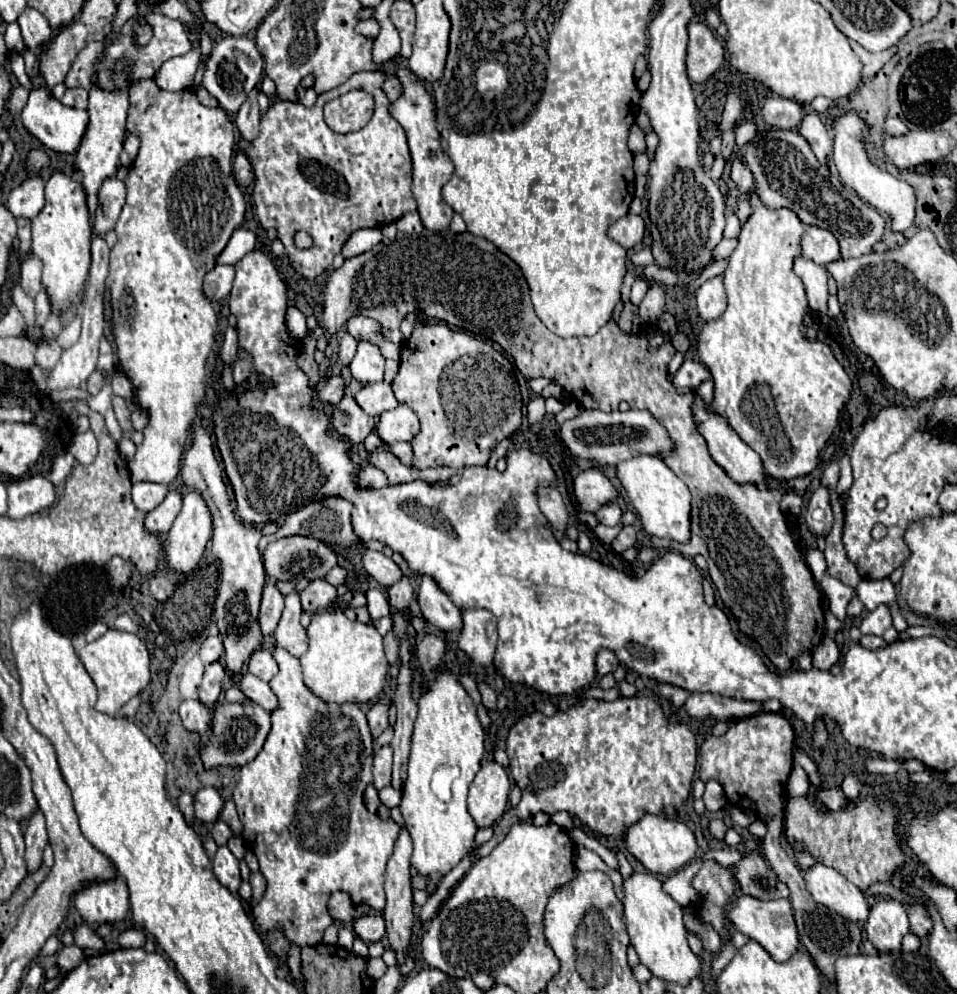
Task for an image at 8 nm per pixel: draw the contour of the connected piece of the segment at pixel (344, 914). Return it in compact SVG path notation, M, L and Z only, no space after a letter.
M333 893L333 897L329 899L327 907L329 907L329 915L337 923L353 921L353 903L349 901L349 897L345 893Z

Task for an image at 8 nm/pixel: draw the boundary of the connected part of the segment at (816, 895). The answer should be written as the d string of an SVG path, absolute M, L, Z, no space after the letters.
M813 865L805 871L807 891L819 905L853 921L865 923L869 917L869 903L859 887L847 881L837 869L827 865Z

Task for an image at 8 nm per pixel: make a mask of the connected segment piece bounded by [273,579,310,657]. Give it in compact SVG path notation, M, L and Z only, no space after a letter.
M301 579L297 583L297 591L295 593L289 593L285 597L285 611L283 611L283 617L273 633L275 637L275 643L281 645L281 649L289 651L293 657L301 657L305 651L307 651L307 643L309 643L309 637L307 637L307 631L305 627L299 623L299 617L303 613L301 609L301 603L299 603L299 591L309 584L308 579Z

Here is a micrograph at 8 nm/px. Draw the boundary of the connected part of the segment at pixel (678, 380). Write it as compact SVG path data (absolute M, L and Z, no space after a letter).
M685 359L681 369L673 375L673 385L679 393L691 393L709 377L711 375L703 363L695 363L693 359Z

